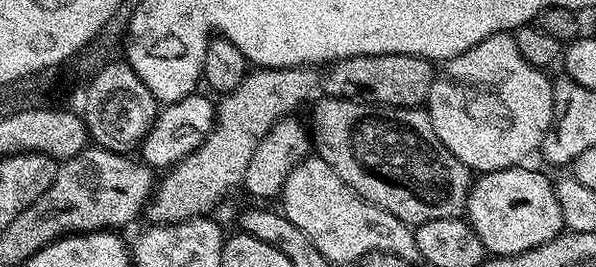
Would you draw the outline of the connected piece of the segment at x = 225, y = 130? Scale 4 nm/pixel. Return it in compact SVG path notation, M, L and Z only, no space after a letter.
M304 66L302 68L255 68L254 70L248 71L246 78L241 82L241 86L237 86L237 90L226 93L226 95L218 101L217 111L215 113L215 125L213 126L211 133L205 138L205 142L201 142L201 146L197 146L197 150L193 150L186 158L184 158L184 160L181 160L178 164L174 165L174 167L164 175L168 175L164 180L162 177L162 179L158 181L151 199L147 201L145 209L146 223L148 225L176 224L182 220L192 220L194 216L205 216L214 213L214 208L217 207L218 204L234 190L234 188L238 189L240 185L242 185L243 179L245 178L245 170L249 170L249 162L253 158L253 150L257 150L257 142L261 142L261 138L265 138L265 134L269 134L269 130L278 122L278 120L284 120L285 117L292 115L292 113L296 111L294 108L297 107L298 104L305 103L314 92L318 93L320 88L321 72L320 69L315 66Z

